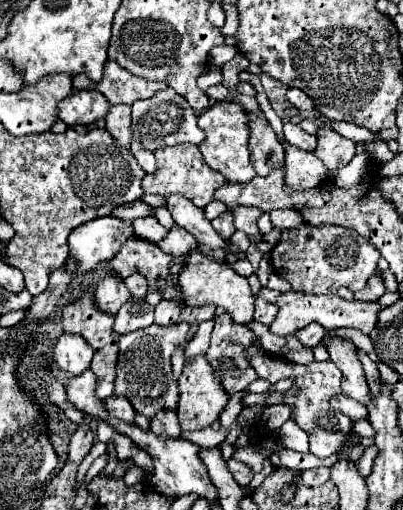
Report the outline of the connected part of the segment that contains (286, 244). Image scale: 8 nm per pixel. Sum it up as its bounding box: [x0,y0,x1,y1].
[270,224,380,296]

